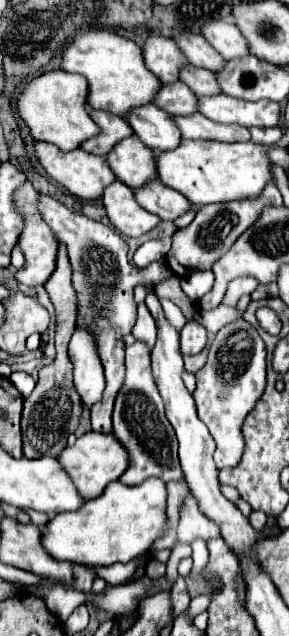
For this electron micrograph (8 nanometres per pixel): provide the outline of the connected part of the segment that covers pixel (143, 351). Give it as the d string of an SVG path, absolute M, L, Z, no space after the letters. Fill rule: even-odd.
M137 340L135 344L127 346L125 352L127 352L125 358L127 374L121 390L117 392L113 408L113 434L129 452L129 468L123 472L119 482L125 486L135 486L143 484L143 480L151 476L161 478L165 484L171 480L183 480L183 470L179 468L179 458L177 458L175 430L165 418L163 400L157 390L155 378L151 374L151 348L147 348L147 344L143 344L141 340Z

